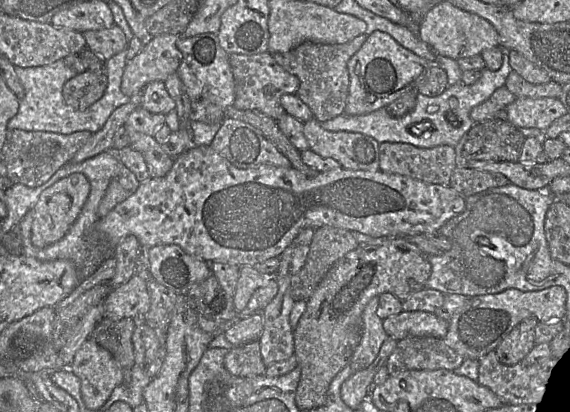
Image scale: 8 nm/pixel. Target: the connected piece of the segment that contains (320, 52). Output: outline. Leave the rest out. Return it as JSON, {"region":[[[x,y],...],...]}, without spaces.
{"region":[[[363,33],[342,44],[304,42],[288,52],[271,53],[276,63],[299,80],[295,95],[308,106],[313,117],[324,122],[344,114],[349,93],[348,62],[367,39]]]}

